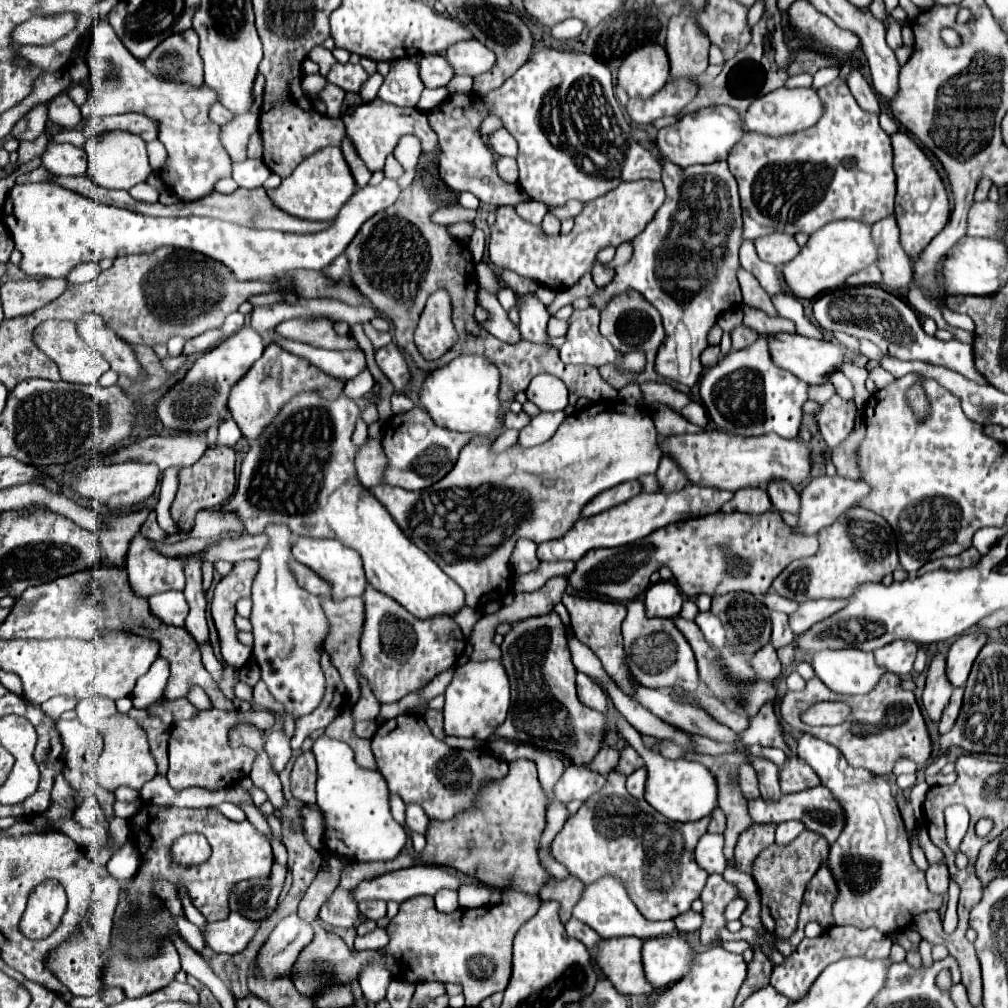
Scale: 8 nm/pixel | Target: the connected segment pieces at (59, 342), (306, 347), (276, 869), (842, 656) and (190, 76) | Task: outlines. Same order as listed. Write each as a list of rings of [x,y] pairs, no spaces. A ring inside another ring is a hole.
[[[56,320],[44,322],[42,326],[36,328],[34,342],[40,346],[40,350],[44,350],[58,364],[60,376],[62,376],[64,382],[98,384],[102,374],[108,372],[106,358],[98,350],[94,350],[88,344],[84,344],[84,340],[80,340],[80,336],[76,332],[76,326],[72,322],[56,322]]]
[[[272,332],[270,336],[284,350],[310,360],[312,364],[316,364],[320,370],[324,370],[326,374],[330,374],[334,378],[350,380],[350,378],[354,378],[354,374],[360,374],[366,368],[366,356],[364,356],[362,348],[354,348],[354,350],[324,350],[324,348],[314,348],[310,344],[290,342],[286,338],[278,338],[276,332]]]
[[[274,862],[268,878],[244,880],[236,884],[234,894],[230,898],[230,910],[244,914],[246,918],[252,920],[268,918],[282,892],[284,878],[286,878],[286,866]]]
[[[856,648],[822,650],[812,656],[812,668],[838,694],[868,694],[886,672],[884,666],[876,664],[872,652]]]
[[[184,30],[166,38],[150,58],[144,60],[144,66],[152,70],[152,74],[160,74],[160,78],[170,82],[204,82],[204,64],[198,54],[198,38],[196,32]]]

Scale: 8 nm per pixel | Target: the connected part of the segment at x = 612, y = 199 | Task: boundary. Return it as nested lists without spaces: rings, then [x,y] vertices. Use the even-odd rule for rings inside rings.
[[[636,180],[636,182],[622,182],[616,190],[610,190],[608,194],[584,204],[582,212],[574,218],[574,228],[566,236],[548,238],[540,226],[534,226],[526,220],[522,220],[512,206],[500,206],[496,210],[496,222],[490,226],[490,260],[492,264],[500,268],[514,270],[520,276],[534,278],[542,286],[548,288],[568,288],[576,284],[586,272],[592,270],[596,262],[596,254],[606,246],[620,246],[622,242],[634,238],[644,230],[644,226],[650,222],[650,218],[656,214],[656,210],[664,202],[664,186],[662,182],[654,180]]]

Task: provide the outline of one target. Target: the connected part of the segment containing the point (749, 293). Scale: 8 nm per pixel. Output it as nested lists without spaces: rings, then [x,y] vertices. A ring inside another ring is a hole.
[[[740,268],[738,272],[738,280],[740,280],[740,286],[742,286],[742,296],[744,296],[744,304],[748,306],[754,306],[762,312],[766,312],[768,316],[778,316],[776,308],[772,306],[772,300],[770,296],[762,290],[762,286],[756,282],[756,278],[752,274],[748,274],[746,270]]]

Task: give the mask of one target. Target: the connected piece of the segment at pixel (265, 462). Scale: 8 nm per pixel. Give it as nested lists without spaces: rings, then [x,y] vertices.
[[[298,394],[292,398],[292,402],[282,408],[274,422],[250,446],[250,452],[240,468],[240,484],[236,494],[220,510],[236,514],[248,534],[264,534],[268,524],[284,524],[292,530],[292,536],[334,538],[362,556],[368,584],[394,598],[412,616],[420,620],[454,616],[466,606],[462,588],[452,582],[452,578],[448,578],[424,550],[408,542],[396,522],[392,522],[392,516],[386,514],[384,506],[380,506],[380,502],[366,488],[362,488],[356,478],[354,456],[358,448],[352,444],[352,432],[358,416],[360,408],[354,404],[354,400],[344,396],[340,396],[336,402],[326,402],[318,394]]]

